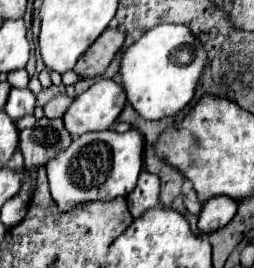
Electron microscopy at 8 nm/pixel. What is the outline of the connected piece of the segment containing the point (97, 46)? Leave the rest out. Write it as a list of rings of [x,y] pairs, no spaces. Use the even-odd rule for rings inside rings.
[[[106,28],[98,42],[94,42],[94,46],[90,46],[90,50],[86,50],[86,54],[78,60],[74,72],[82,78],[94,78],[104,74],[114,54],[122,48],[124,38],[126,34],[120,28]]]

